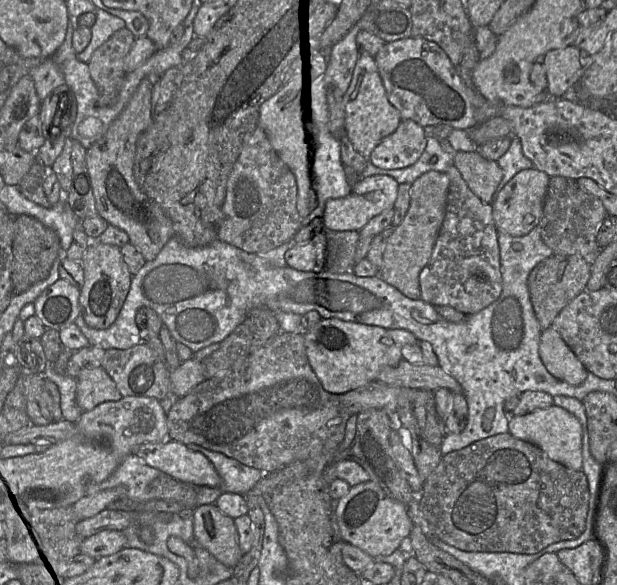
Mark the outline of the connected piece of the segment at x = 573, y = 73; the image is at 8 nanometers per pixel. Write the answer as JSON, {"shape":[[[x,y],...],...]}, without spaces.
{"shape":[[[577,46],[548,51],[542,58],[547,75],[547,93],[551,98],[562,98],[570,94],[578,83],[584,60],[590,56]]]}

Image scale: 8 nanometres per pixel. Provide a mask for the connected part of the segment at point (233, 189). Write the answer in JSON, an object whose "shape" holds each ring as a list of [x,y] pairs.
{"shape":[[[258,126],[245,140],[229,175],[222,205],[224,219],[218,232],[219,240],[254,254],[265,253],[290,242],[300,228],[296,198],[297,187],[293,174],[274,151],[263,129]]]}

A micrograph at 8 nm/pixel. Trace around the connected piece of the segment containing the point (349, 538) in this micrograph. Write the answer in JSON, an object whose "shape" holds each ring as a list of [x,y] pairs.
{"shape":[[[368,481],[350,487],[349,492],[334,505],[339,538],[364,551],[372,558],[389,556],[409,537],[414,524],[406,507],[390,498],[375,482]]]}

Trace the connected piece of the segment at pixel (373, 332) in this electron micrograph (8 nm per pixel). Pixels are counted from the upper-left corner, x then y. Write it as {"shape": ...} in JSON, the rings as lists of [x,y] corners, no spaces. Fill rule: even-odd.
{"shape":[[[338,318],[321,319],[303,336],[310,367],[323,388],[334,394],[343,394],[377,381],[384,367],[396,366],[403,360],[402,348],[417,340],[407,330],[386,329]]]}

